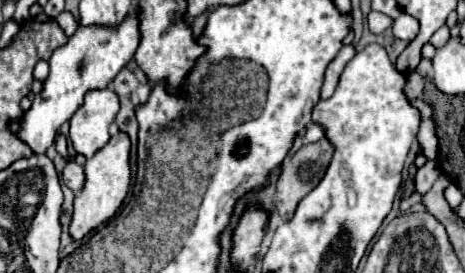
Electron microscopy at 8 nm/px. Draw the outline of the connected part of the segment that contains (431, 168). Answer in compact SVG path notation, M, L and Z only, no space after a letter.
M427 161L423 167L417 169L417 175L415 175L415 189L423 195L431 189L431 185L435 183L435 179L439 177L439 169L437 169L437 163L435 161Z

